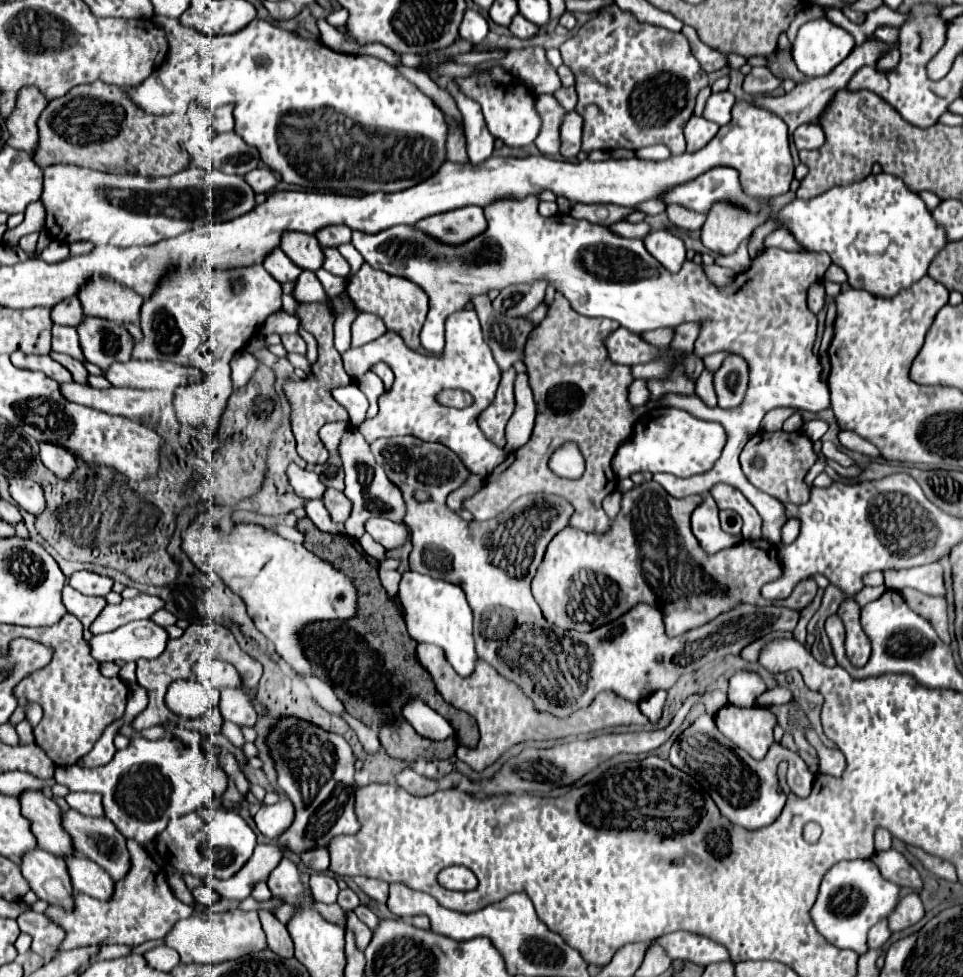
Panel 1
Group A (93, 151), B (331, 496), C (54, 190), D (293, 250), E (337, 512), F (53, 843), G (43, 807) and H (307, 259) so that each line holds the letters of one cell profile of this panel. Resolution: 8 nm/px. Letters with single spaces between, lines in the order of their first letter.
A
B E
C
D H
F G

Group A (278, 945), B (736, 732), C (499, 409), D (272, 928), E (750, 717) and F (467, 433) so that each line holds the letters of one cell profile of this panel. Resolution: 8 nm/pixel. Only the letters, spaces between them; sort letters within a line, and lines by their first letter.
A D
B E
C
F

